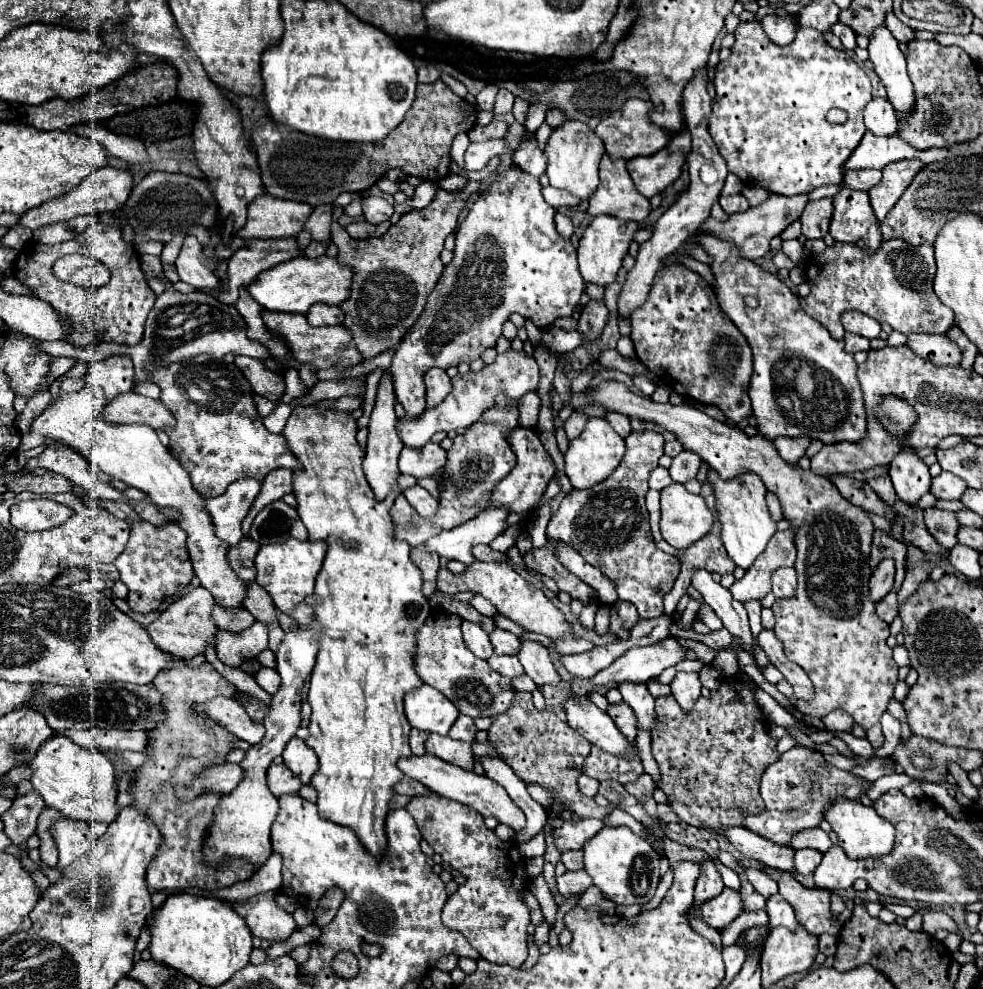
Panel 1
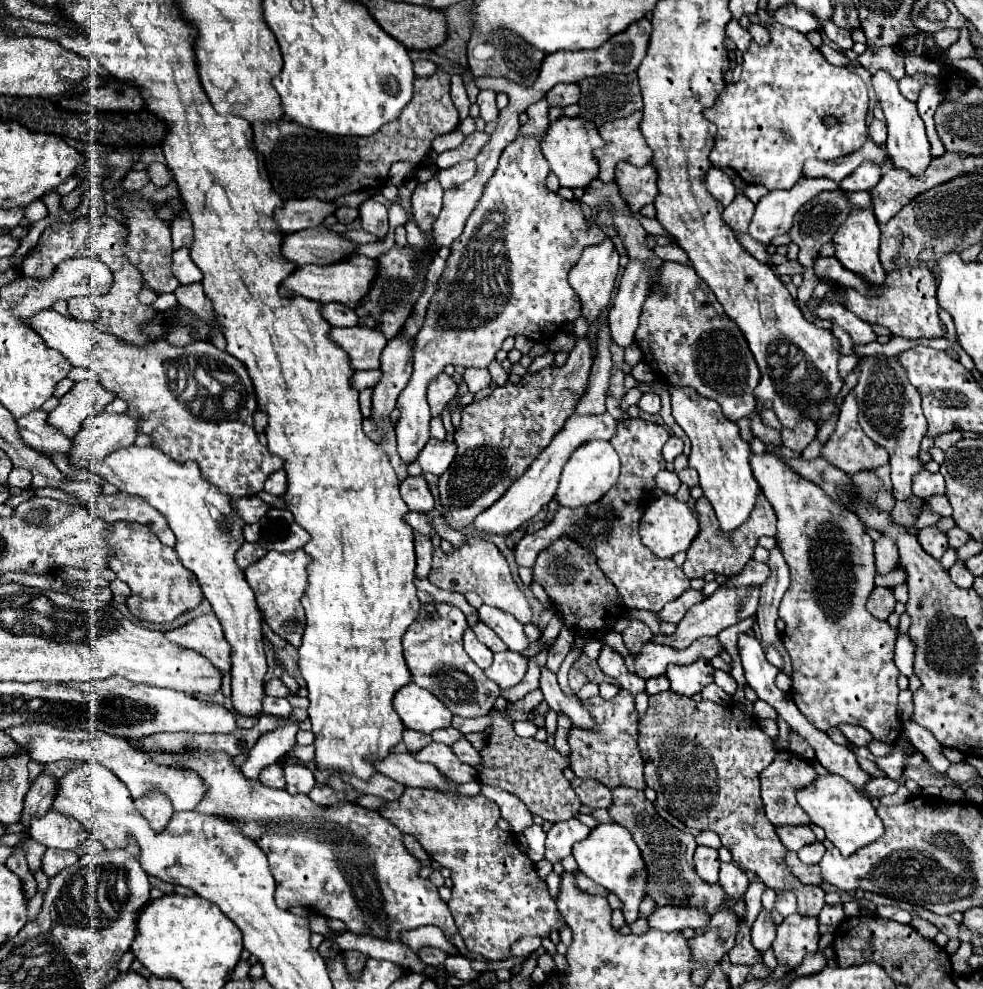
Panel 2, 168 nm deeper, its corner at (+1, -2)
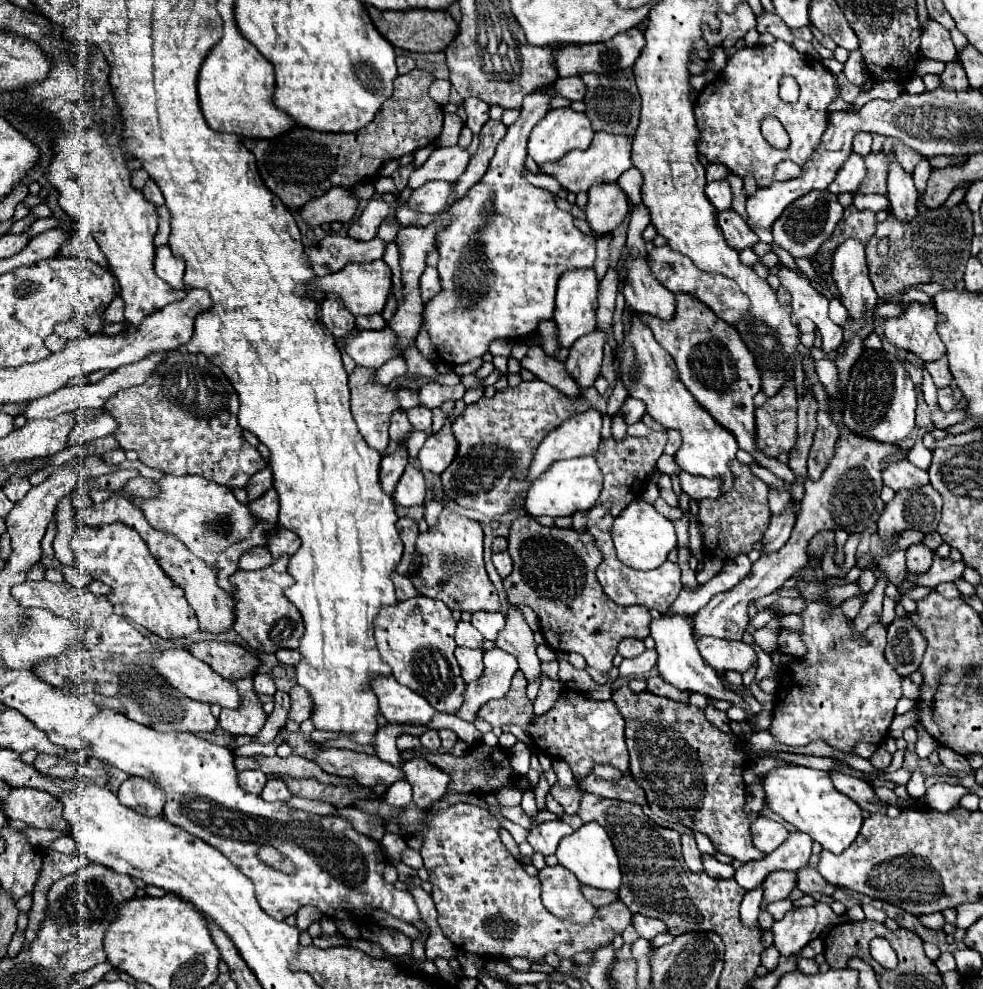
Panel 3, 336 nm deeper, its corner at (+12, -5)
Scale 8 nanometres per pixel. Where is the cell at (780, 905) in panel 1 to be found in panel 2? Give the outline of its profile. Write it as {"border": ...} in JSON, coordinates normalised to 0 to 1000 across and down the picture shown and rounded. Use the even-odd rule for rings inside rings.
{"border":[[[792,902],[790,912],[788,912],[788,920],[792,920],[797,926],[809,924],[811,922],[811,912],[809,912],[807,902]]]}

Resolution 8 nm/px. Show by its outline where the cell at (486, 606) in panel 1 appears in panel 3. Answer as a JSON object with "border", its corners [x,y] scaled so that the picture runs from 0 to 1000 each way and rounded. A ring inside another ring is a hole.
{"border":[[[486,618],[480,620],[480,628],[478,628],[496,648],[505,648],[509,638],[513,636],[515,624],[511,620],[494,620],[494,618]]]}

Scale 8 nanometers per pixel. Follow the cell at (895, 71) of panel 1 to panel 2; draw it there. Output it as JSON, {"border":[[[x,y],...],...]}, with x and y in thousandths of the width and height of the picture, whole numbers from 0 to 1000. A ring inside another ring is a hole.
{"border":[[[894,71],[888,77],[888,89],[890,89],[890,97],[894,101],[894,107],[900,115],[902,129],[904,129],[904,138],[902,138],[902,146],[900,146],[902,154],[904,154],[904,162],[908,164],[910,170],[921,172],[927,178],[937,178],[937,174],[941,174],[941,170],[947,164],[947,156],[945,156],[945,142],[941,135],[941,125],[933,115],[933,105],[919,99],[913,89],[913,81],[908,81],[898,71]]]}

